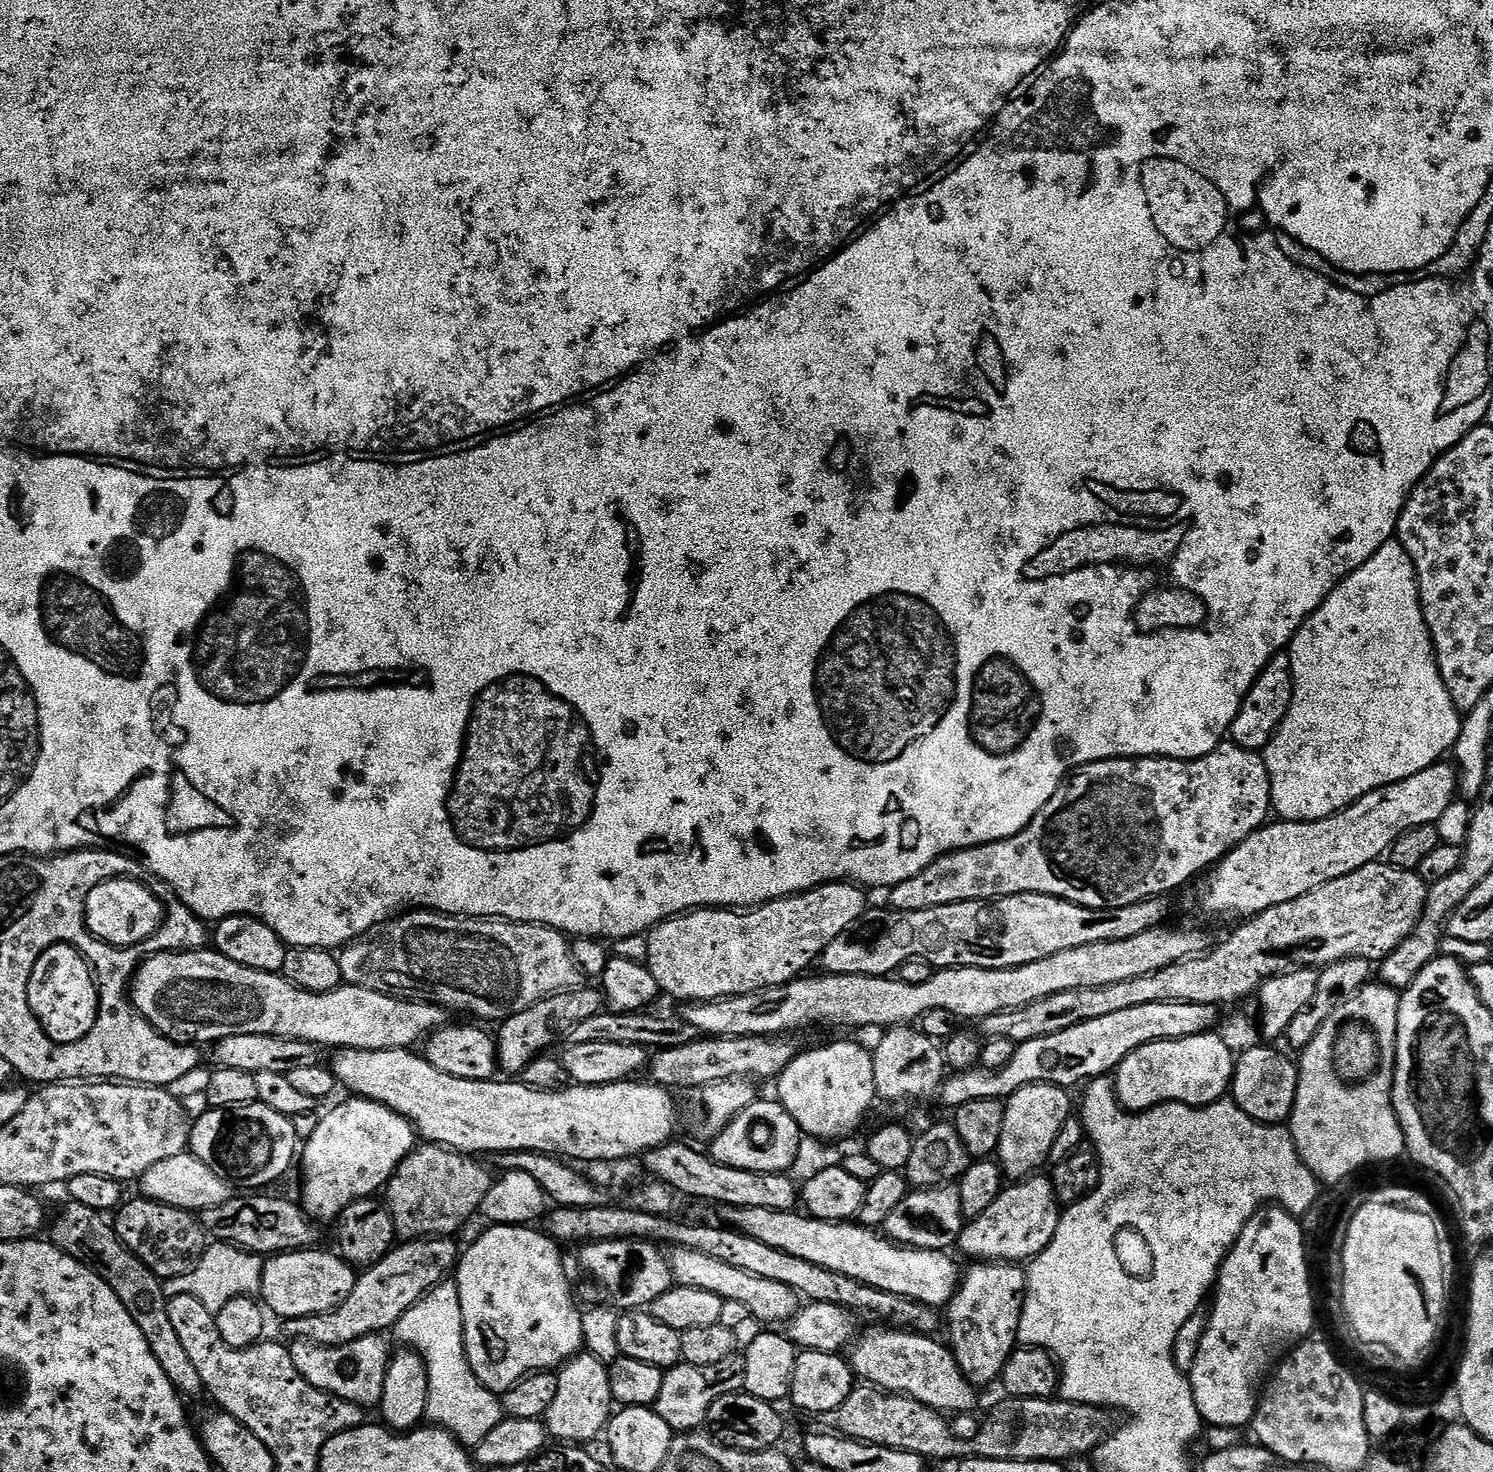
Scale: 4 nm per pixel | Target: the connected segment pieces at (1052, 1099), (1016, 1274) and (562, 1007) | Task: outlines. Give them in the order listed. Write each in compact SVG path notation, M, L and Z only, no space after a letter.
M1031 1084L1022 1086L1013 1096L1009 1096L1004 1109L1006 1118L1002 1122L1002 1138L998 1149L998 1163L1009 1181L1027 1180L1039 1173L1043 1164L1049 1163L1048 1155L1058 1139L1058 1130L1074 1112L1069 1089L1053 1084Z
M976 1262L971 1267L963 1273L960 1287L946 1305L947 1343L971 1384L995 1385L1006 1366L1006 1358L1018 1347L1024 1297L1028 1295L1028 1273L1016 1262Z
M581 986L569 988L567 992L558 992L555 996L548 996L544 1000L534 1002L526 1010L514 1014L508 1020L499 1025L500 1036L496 1040L496 1058L501 1073L509 1072L509 1077L519 1077L540 1056L549 1051L548 1048L556 1039L567 1037L574 1026L586 1022L586 1018L594 1018L606 1004L599 987Z

